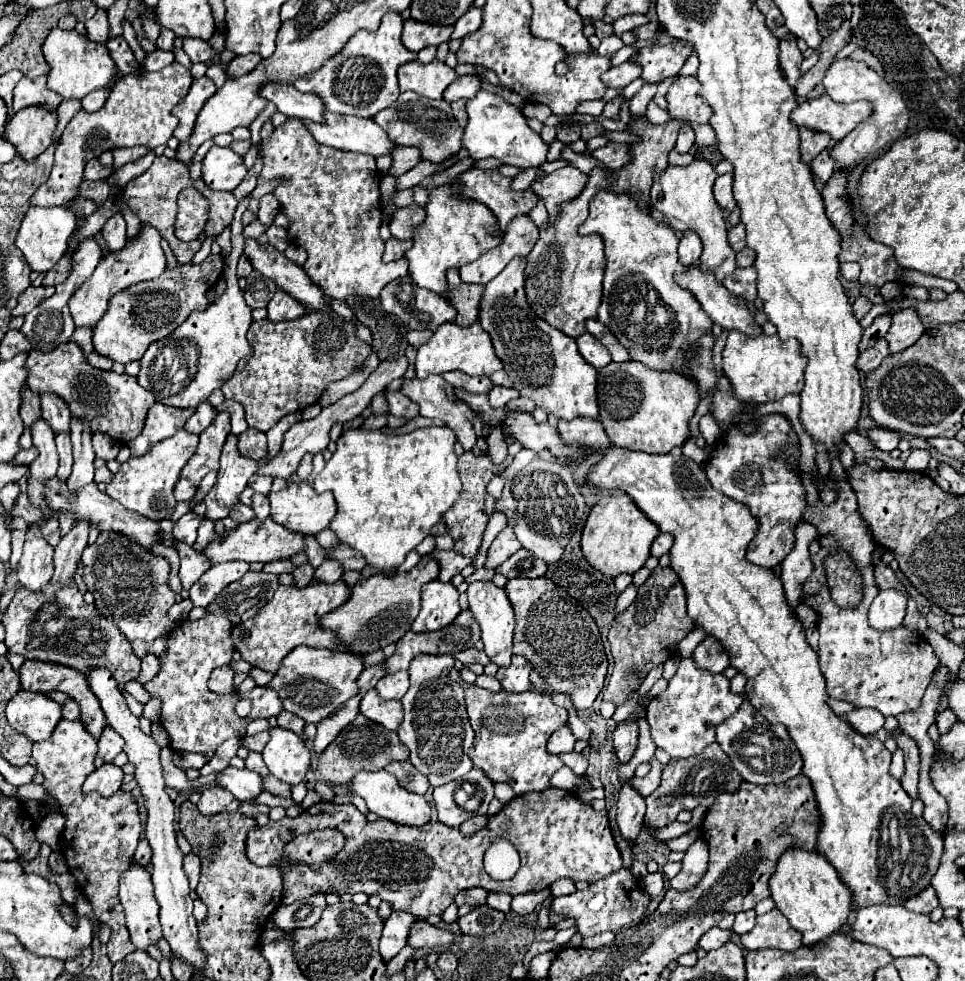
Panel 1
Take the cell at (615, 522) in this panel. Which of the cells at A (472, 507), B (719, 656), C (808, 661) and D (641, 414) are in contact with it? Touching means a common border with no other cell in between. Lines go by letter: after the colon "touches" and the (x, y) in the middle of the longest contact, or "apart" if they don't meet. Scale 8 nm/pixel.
A: apart
B: apart
C: touches (637, 507)
D: apart

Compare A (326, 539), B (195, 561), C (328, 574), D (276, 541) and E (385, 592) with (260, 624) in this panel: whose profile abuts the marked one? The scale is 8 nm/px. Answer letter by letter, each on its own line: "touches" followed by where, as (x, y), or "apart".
A: apart
B: apart
C: touches (326, 583)
D: apart
E: touches (328, 612)

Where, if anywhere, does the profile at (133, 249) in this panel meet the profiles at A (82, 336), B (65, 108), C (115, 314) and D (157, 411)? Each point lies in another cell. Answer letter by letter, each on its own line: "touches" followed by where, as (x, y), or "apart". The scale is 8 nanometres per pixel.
A: touches (84, 326)
B: apart
C: touches (123, 290)
D: apart

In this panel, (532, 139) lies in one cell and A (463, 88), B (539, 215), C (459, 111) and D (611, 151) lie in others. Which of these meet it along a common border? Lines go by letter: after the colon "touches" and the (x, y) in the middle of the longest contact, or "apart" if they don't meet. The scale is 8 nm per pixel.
A: touches (474, 95)
B: apart
C: touches (467, 113)
D: apart

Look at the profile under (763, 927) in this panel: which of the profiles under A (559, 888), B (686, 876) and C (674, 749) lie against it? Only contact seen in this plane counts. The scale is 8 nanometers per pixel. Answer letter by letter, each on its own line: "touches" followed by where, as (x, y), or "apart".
A: apart
B: apart
C: apart

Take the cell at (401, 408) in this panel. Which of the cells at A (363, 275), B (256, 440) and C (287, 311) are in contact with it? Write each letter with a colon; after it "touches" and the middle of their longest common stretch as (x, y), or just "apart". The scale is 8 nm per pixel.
A: apart
B: apart
C: apart

